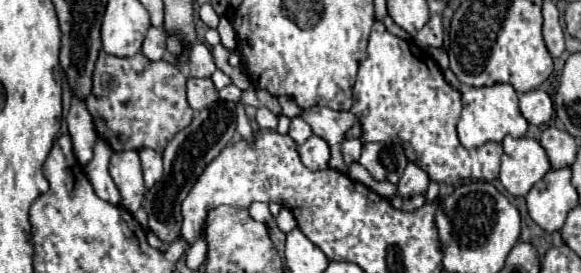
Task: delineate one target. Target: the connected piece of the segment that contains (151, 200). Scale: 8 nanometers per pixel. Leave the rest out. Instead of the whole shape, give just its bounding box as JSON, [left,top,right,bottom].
[143,100,237,244]

